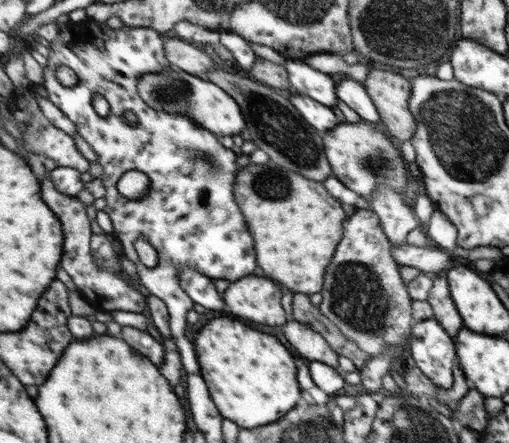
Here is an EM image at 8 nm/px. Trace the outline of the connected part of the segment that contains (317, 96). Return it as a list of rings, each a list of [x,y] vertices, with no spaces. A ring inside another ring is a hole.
[[[286,60],[284,68],[291,91],[329,107],[335,105],[334,85],[331,77],[307,65],[304,61]]]

